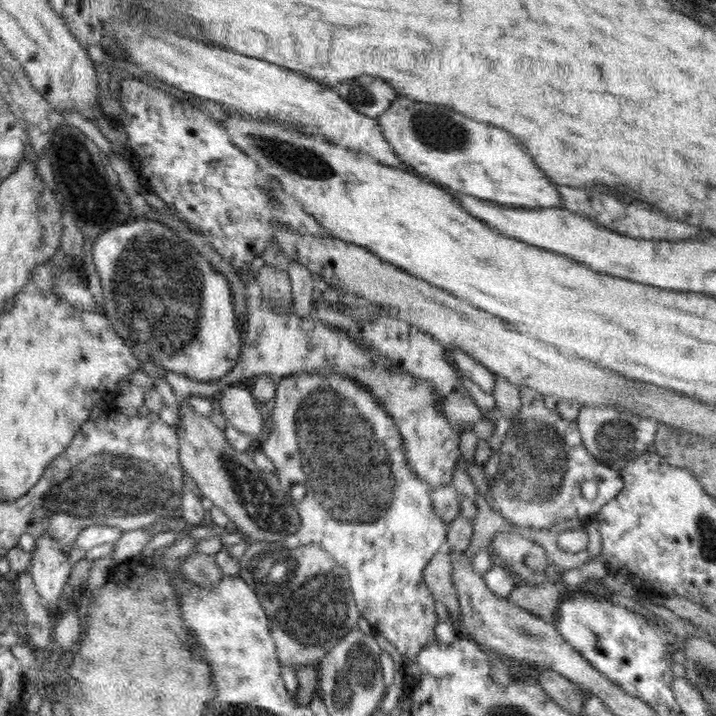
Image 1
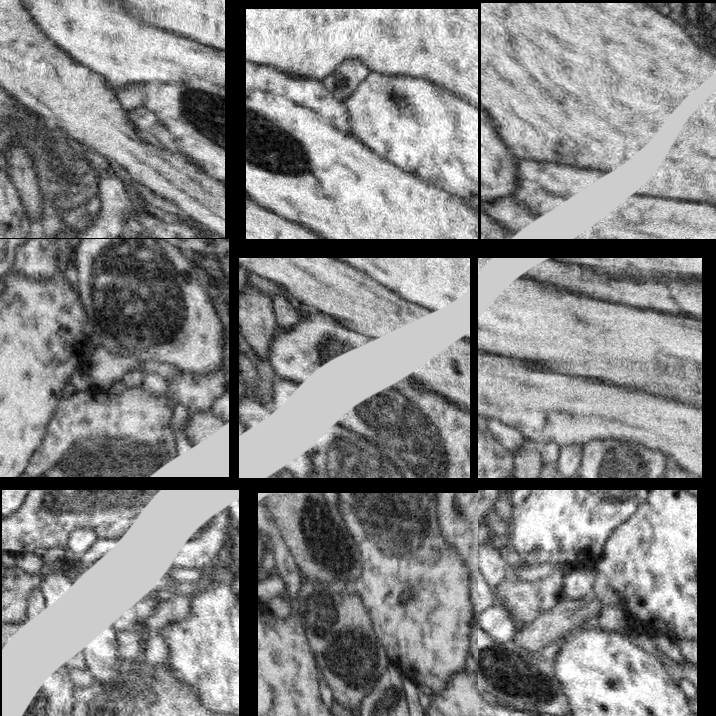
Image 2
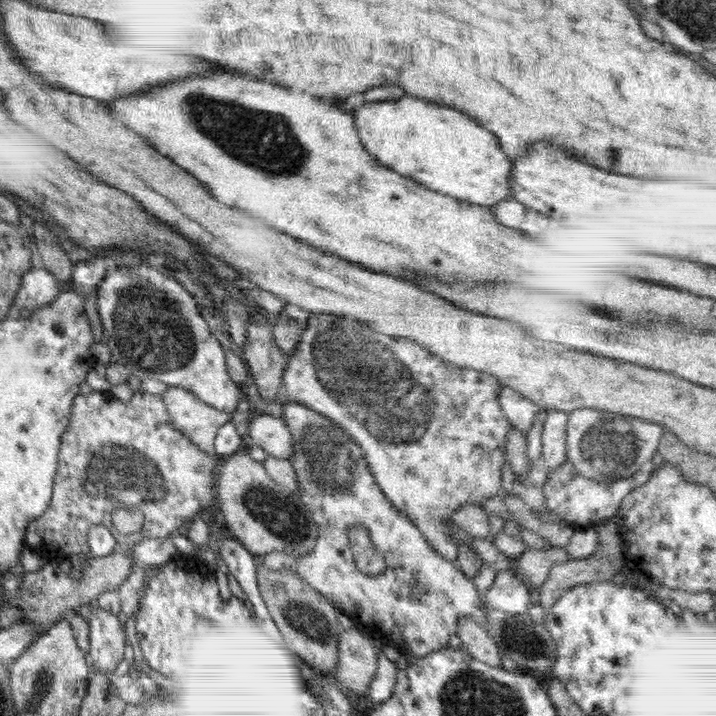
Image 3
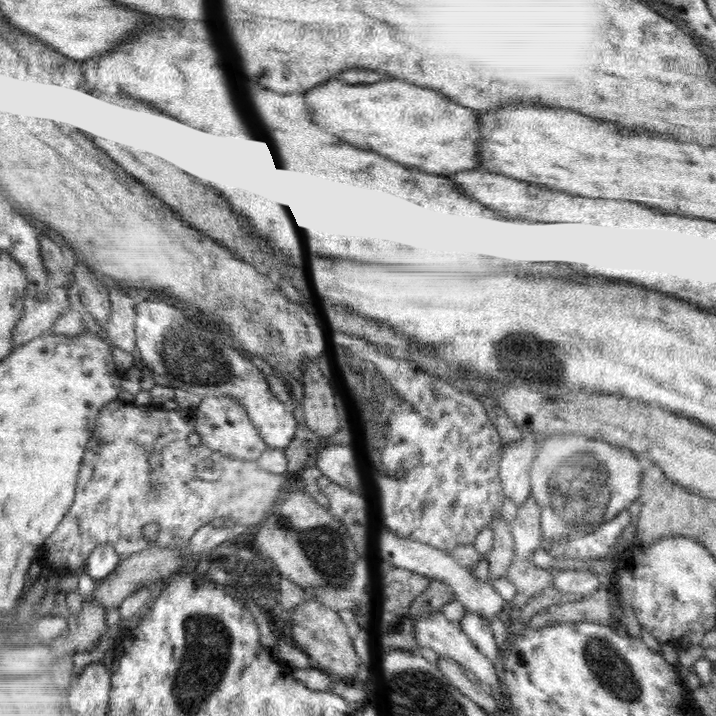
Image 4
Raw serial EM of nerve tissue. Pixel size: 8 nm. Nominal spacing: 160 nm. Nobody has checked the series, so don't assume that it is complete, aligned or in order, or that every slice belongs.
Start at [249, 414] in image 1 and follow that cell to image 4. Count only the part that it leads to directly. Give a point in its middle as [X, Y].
[346, 466]

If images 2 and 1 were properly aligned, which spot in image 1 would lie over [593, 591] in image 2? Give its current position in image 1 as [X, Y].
[593, 553]

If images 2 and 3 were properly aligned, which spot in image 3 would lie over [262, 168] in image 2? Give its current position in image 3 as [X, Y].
[271, 181]

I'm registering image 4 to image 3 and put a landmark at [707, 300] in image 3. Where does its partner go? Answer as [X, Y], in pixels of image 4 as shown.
[705, 301]

